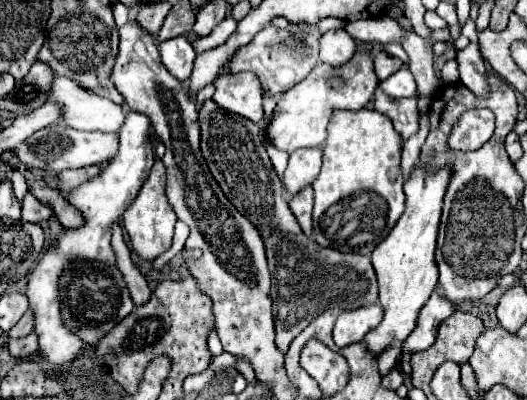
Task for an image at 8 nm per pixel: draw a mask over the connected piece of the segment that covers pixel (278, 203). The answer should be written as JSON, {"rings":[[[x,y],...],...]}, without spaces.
{"rings":[[[206,100],[200,108],[200,124],[202,124],[202,154],[206,158],[206,164],[214,176],[214,180],[220,184],[226,198],[234,204],[236,210],[240,210],[260,232],[268,266],[272,274],[272,300],[274,300],[274,324],[276,324],[276,342],[282,352],[288,350],[290,342],[320,314],[320,310],[326,310],[330,306],[336,306],[340,310],[356,310],[360,306],[376,304],[378,302],[378,284],[376,274],[370,262],[370,256],[358,256],[358,254],[342,254],[332,248],[322,248],[316,242],[308,240],[304,232],[300,230],[296,218],[292,218],[292,210],[288,208],[288,202],[282,194],[282,182],[266,154],[264,140],[260,128],[250,122],[248,118],[228,112],[220,106],[216,106],[214,100]]]}

